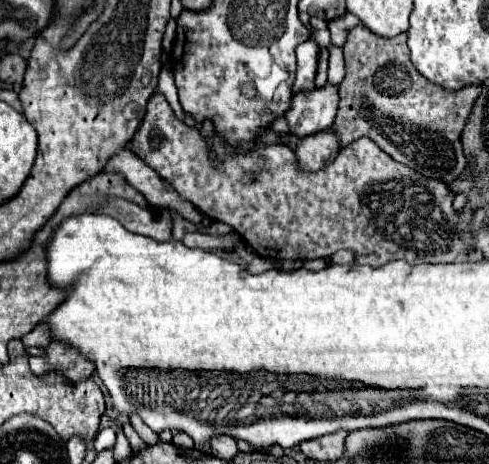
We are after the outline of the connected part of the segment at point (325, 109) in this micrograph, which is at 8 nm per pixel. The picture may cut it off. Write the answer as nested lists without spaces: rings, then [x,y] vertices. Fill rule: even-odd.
[[[331,84],[295,94],[289,110],[285,112],[289,132],[297,138],[305,138],[329,130],[337,114],[337,102],[337,88]]]

